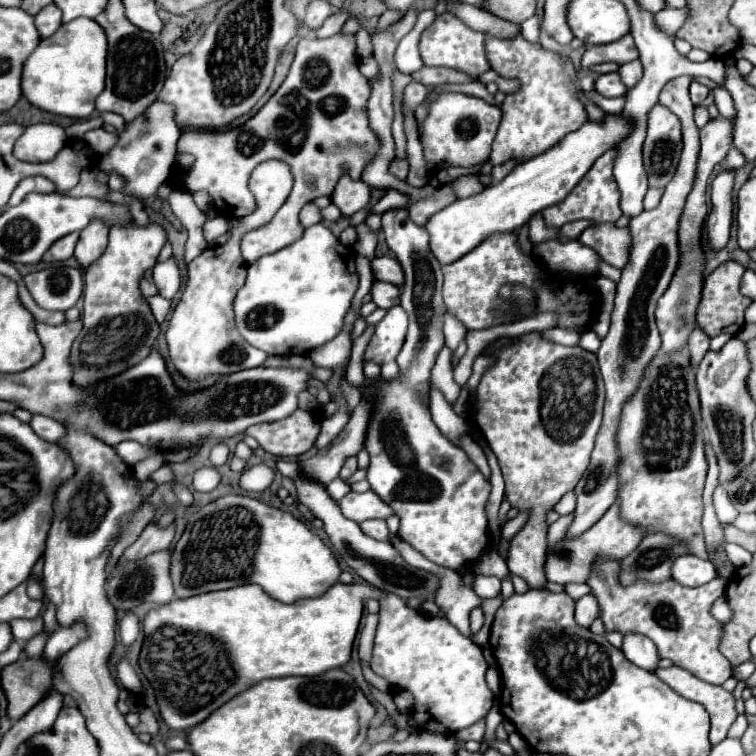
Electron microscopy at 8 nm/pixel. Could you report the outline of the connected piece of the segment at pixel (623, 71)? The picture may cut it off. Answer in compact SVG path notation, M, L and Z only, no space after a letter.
M639 60L621 64L617 72L619 72L619 76L621 76L621 80L623 80L623 84L625 84L627 88L635 86L635 84L641 80L641 76L643 76L643 68L641 68L641 62L639 62Z

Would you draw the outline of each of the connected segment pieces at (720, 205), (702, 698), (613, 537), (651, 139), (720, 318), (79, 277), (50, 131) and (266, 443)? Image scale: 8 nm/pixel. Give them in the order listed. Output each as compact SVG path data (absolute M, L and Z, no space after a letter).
M721 170L713 180L713 208L707 218L707 236L711 248L715 250L721 250L729 240L729 228L733 220L733 182L735 170Z
M679 666L657 668L655 674L683 698L695 700L705 706L705 710L711 716L711 734L709 734L711 746L715 746L723 738L727 738L727 730L737 718L735 698L731 692L723 690L721 686L707 684L707 682L695 678L689 670L683 670Z
M615 502L599 522L595 522L585 534L579 534L575 538L563 538L555 546L551 546L545 554L545 578L557 584L567 584L567 582L585 582L589 576L589 570L599 554L623 560L627 554L631 554L639 542L643 540L643 530L639 526L631 526L629 522L623 522L619 518L619 502Z
M651 108L647 116L647 138L643 142L643 166L649 188L665 188L673 178L681 154L681 124L671 110Z
M729 260L725 264L721 264L719 268L715 268L707 280L705 280L705 290L703 290L703 300L699 304L699 310L697 310L697 324L699 328L709 336L717 336L721 332L739 332L737 328L741 328L745 322L743 322L743 312L745 308L751 304L749 298L745 298L741 292L739 292L739 280L741 280L741 264Z
M49 266L23 276L33 300L45 310L69 310L83 294L83 274L69 266Z
M31 124L17 140L13 154L23 162L49 162L65 146L65 130L57 124Z
M295 410L295 414L279 422L249 426L245 434L251 434L259 446L273 456L301 456L313 448L319 430L321 424L317 416L305 410Z

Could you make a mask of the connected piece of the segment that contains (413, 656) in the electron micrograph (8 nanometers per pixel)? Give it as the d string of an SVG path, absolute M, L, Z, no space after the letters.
M385 592L379 602L381 610L371 668L395 688L411 690L415 696L415 722L435 734L455 734L483 720L493 706L493 692L485 682L487 662L481 648L449 624L449 620L425 616L409 608L395 594Z

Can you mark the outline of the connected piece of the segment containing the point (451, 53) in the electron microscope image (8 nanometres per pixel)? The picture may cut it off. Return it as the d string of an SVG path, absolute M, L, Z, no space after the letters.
M451 12L439 14L435 22L429 28L425 28L421 42L419 42L419 52L421 52L421 60L425 62L425 66L447 66L447 68L455 68L465 74L471 74L473 78L479 78L483 72L491 68L487 54L485 54L485 36L465 26Z

